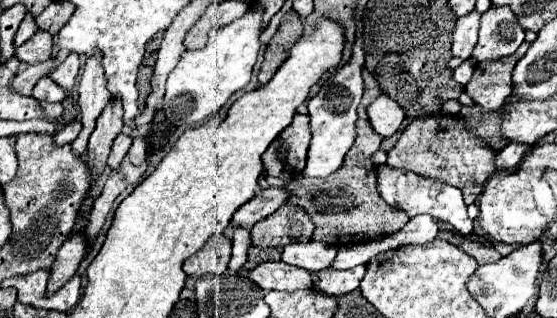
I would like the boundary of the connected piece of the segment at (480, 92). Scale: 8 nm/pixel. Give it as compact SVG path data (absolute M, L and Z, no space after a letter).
M523 43L513 57L505 57L505 61L485 61L485 65L477 65L473 73L473 81L465 87L465 93L473 97L477 105L487 111L497 111L513 93L511 73L517 61L527 53L529 43Z

